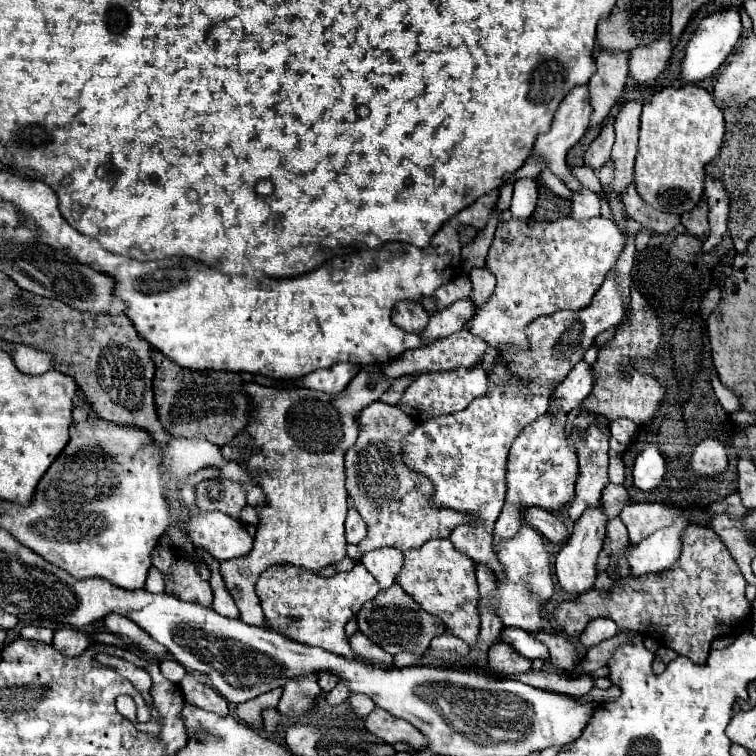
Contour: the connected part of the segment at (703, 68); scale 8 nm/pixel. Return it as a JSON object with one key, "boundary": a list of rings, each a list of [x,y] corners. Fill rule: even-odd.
{"boundary":[[[730,8],[730,10],[718,12],[718,14],[706,16],[686,46],[686,54],[680,64],[680,78],[688,84],[696,84],[696,82],[702,82],[702,80],[714,76],[718,72],[718,68],[724,64],[726,56],[732,52],[740,34],[742,34],[742,22],[740,22],[738,8]]]}

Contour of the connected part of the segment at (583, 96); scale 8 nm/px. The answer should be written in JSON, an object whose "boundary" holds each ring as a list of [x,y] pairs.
{"boundary":[[[582,86],[582,88],[574,88],[566,100],[562,100],[562,106],[558,108],[556,112],[556,118],[554,118],[554,124],[552,128],[546,132],[546,134],[540,134],[536,136],[536,142],[534,142],[534,148],[530,152],[530,156],[538,156],[544,160],[546,168],[550,172],[554,172],[560,180],[566,182],[566,186],[574,191],[580,191],[582,184],[570,174],[568,166],[566,166],[566,152],[584,136],[586,128],[588,128],[588,122],[590,122],[590,114],[592,114],[592,106],[588,102],[588,86]]]}

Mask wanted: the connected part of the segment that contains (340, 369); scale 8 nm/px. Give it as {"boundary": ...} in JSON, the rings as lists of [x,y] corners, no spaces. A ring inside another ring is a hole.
{"boundary":[[[342,362],[342,364],[334,364],[332,368],[316,370],[308,374],[306,378],[296,380],[296,386],[304,386],[310,390],[326,392],[326,394],[338,394],[340,390],[346,388],[346,384],[350,384],[350,380],[356,374],[358,374],[358,364]]]}

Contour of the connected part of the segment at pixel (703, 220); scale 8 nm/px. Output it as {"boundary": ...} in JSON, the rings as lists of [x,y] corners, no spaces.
{"boundary":[[[700,200],[694,206],[694,210],[682,214],[680,222],[682,222],[682,226],[690,234],[694,234],[700,242],[704,242],[708,238],[708,232],[710,232],[710,228],[708,228],[708,204],[706,204],[706,200]]]}

